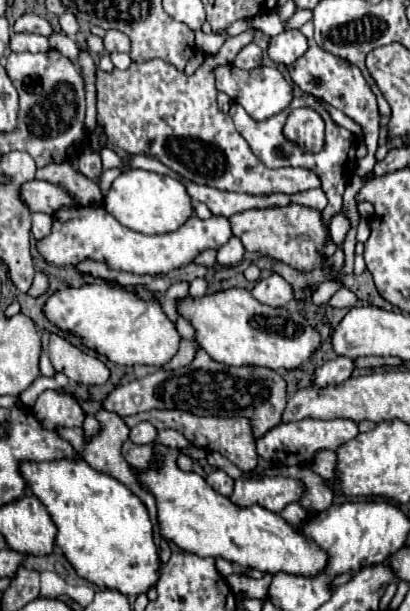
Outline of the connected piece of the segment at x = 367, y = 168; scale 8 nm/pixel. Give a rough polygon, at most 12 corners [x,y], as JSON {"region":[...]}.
{"region":[[311,44],[291,80],[361,124],[365,176],[376,163],[379,110],[361,70]]}

